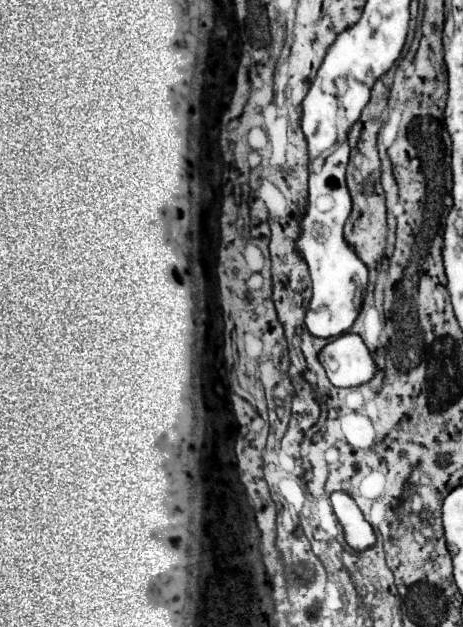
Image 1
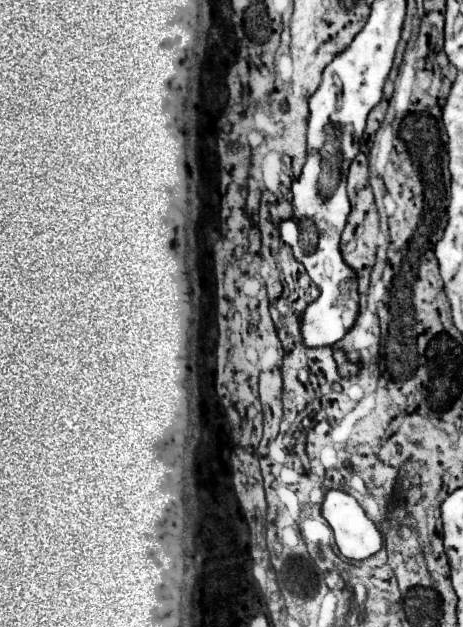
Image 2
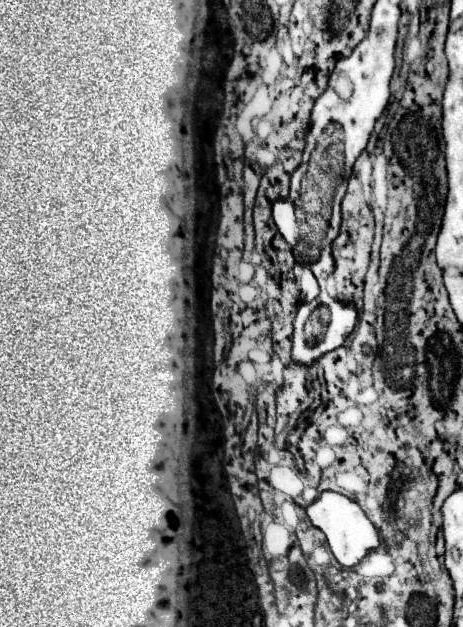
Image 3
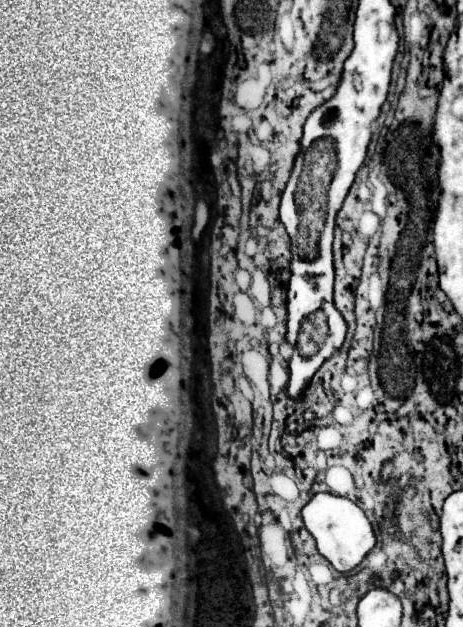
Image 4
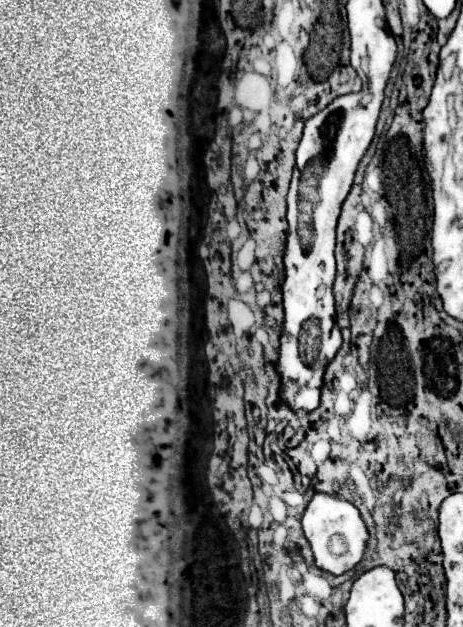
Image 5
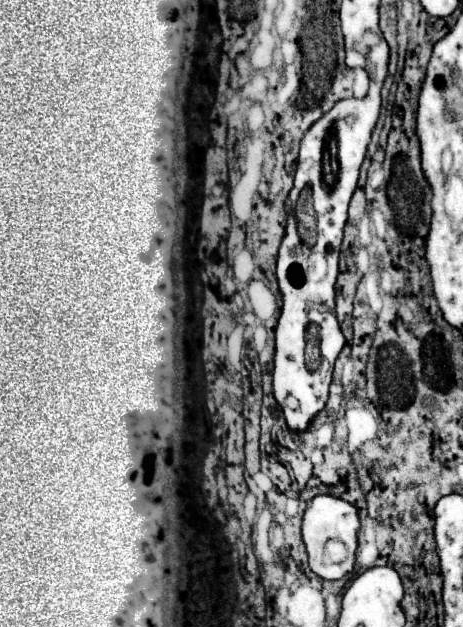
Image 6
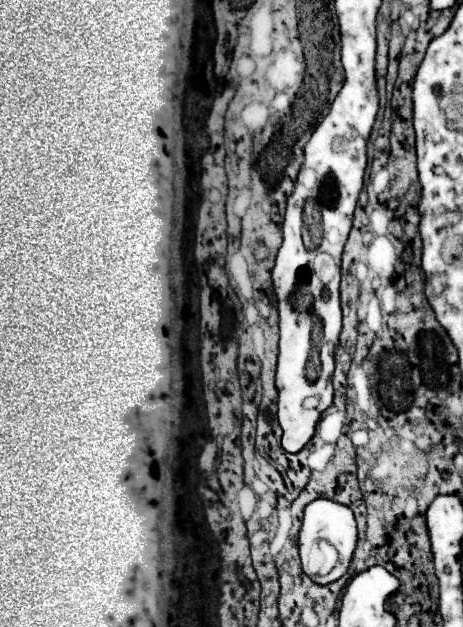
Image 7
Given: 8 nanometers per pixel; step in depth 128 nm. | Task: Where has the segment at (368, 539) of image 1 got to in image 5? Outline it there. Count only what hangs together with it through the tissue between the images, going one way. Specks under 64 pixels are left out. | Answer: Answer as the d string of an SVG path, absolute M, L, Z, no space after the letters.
M316 494L302 514L302 528L312 546L316 566L330 574L344 574L352 570L364 556L368 544L368 528L358 512L358 508L332 494Z

